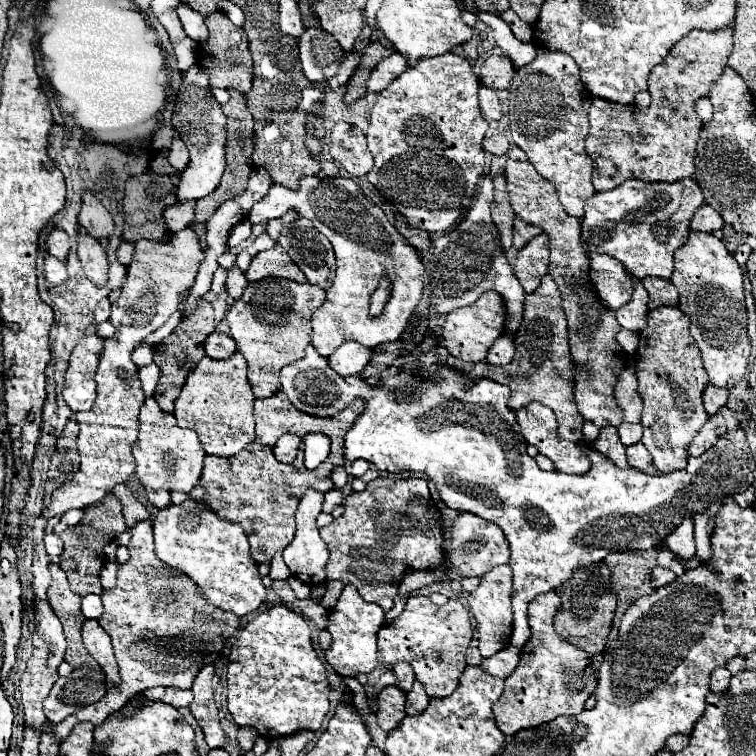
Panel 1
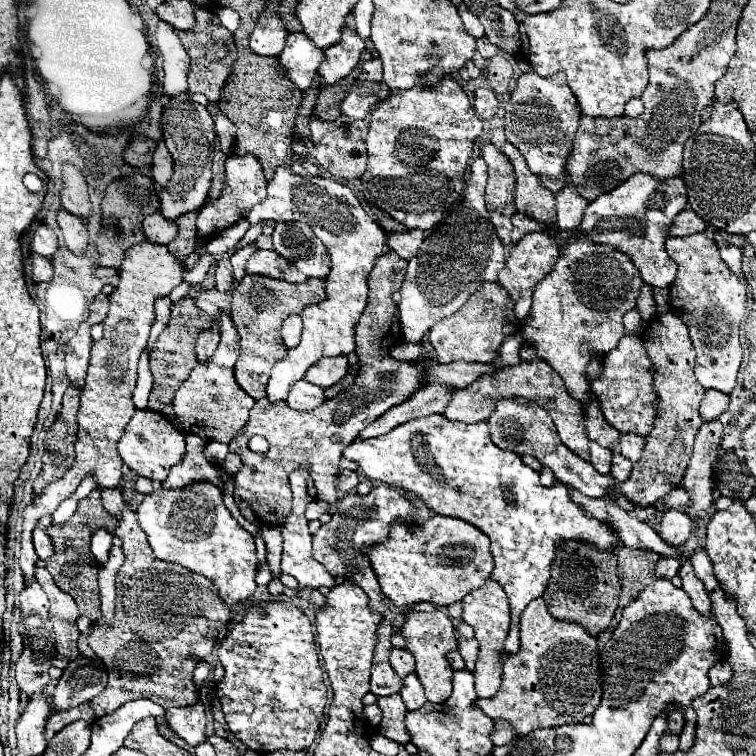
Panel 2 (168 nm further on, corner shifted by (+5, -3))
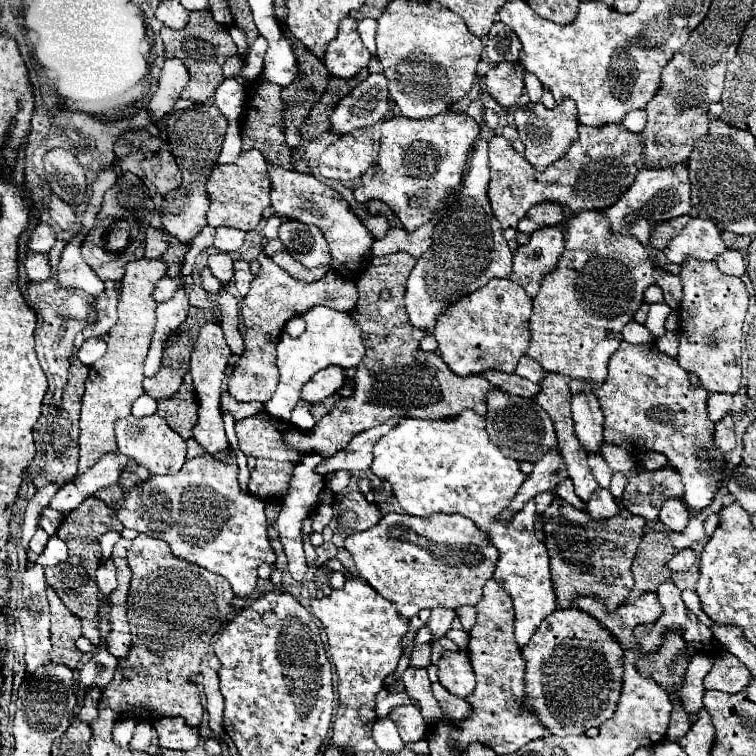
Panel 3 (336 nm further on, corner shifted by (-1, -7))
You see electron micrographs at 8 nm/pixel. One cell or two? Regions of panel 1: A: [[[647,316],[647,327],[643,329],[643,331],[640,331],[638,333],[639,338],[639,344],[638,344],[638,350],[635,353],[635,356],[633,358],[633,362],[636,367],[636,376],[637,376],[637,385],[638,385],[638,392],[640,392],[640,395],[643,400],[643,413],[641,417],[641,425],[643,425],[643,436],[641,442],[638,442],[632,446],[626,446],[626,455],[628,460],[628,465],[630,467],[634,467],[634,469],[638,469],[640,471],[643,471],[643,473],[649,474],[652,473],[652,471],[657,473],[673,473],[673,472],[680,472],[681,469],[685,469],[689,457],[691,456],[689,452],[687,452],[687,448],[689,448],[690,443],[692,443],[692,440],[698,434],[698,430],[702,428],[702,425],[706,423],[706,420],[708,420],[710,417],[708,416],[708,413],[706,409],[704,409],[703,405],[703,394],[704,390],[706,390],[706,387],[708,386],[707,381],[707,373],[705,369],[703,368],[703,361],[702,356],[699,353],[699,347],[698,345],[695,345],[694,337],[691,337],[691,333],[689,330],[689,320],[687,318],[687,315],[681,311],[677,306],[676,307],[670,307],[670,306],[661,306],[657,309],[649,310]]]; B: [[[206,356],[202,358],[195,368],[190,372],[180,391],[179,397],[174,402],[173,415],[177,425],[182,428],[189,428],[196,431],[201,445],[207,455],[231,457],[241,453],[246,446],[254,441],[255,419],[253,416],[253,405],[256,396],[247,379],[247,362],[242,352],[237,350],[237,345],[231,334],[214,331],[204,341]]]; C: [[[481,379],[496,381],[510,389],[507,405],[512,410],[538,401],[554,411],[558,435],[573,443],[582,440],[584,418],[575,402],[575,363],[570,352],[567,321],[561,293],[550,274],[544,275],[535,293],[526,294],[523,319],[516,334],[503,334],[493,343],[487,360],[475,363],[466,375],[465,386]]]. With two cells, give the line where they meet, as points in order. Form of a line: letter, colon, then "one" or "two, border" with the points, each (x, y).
A: two, border (640, 442), (650, 455), (650, 465), (653, 470)
B: two, border (236, 350), (224, 358), (206, 356)
C: two, border (514, 335), (515, 350), (511, 360), (506, 364), (500, 365), (485, 361)

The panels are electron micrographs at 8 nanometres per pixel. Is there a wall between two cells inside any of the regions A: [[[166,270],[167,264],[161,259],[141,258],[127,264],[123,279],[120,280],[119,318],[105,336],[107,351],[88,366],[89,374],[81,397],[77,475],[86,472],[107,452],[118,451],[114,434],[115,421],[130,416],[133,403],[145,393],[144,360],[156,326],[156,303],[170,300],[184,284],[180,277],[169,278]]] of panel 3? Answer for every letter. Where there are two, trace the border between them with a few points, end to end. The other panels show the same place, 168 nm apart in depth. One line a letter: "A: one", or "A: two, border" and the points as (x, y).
A: two, border (165, 275), (153, 286), (152, 297), (156, 302)

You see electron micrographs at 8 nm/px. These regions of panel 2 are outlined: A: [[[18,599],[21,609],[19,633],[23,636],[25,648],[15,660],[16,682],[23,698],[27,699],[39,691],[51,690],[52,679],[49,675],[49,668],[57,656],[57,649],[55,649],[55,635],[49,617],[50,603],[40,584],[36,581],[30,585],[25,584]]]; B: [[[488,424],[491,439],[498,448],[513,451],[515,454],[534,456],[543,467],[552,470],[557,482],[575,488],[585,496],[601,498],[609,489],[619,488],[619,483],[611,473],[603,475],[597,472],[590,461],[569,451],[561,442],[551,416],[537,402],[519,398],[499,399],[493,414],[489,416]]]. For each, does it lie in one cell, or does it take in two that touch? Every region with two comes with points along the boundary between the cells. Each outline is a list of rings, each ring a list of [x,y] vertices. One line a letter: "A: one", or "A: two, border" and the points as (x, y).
A: one
B: one

